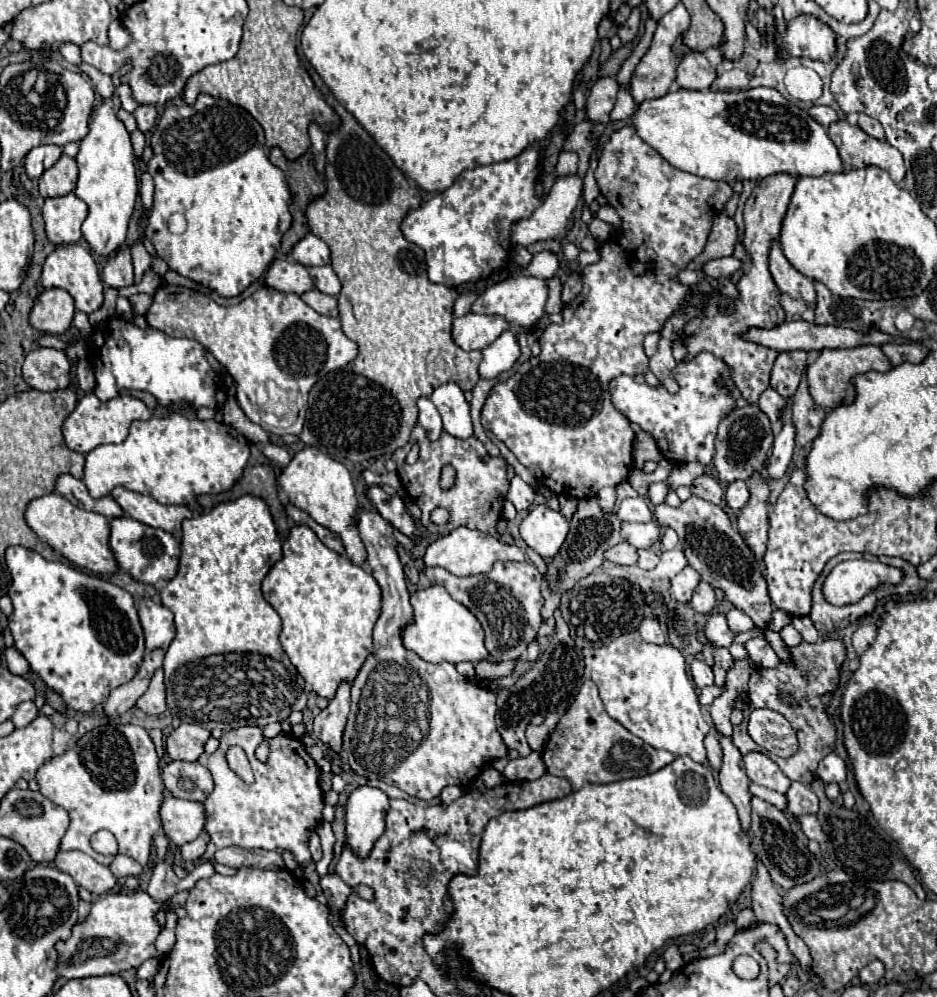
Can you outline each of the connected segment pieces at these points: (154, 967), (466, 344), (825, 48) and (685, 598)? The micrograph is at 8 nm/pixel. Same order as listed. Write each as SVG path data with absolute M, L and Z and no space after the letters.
M147 959L139 969L137 969L137 979L147 979L153 981L153 977L159 971L159 961L157 959Z
M467 313L453 321L451 337L463 351L481 351L491 345L505 329L509 329L509 323L499 315Z
M799 15L795 17L785 33L777 37L779 57L811 57L819 61L829 61L835 53L835 33L815 17Z
M685 567L673 581L671 581L671 597L677 603L689 603L691 593L699 585L699 573L693 571L691 567Z

